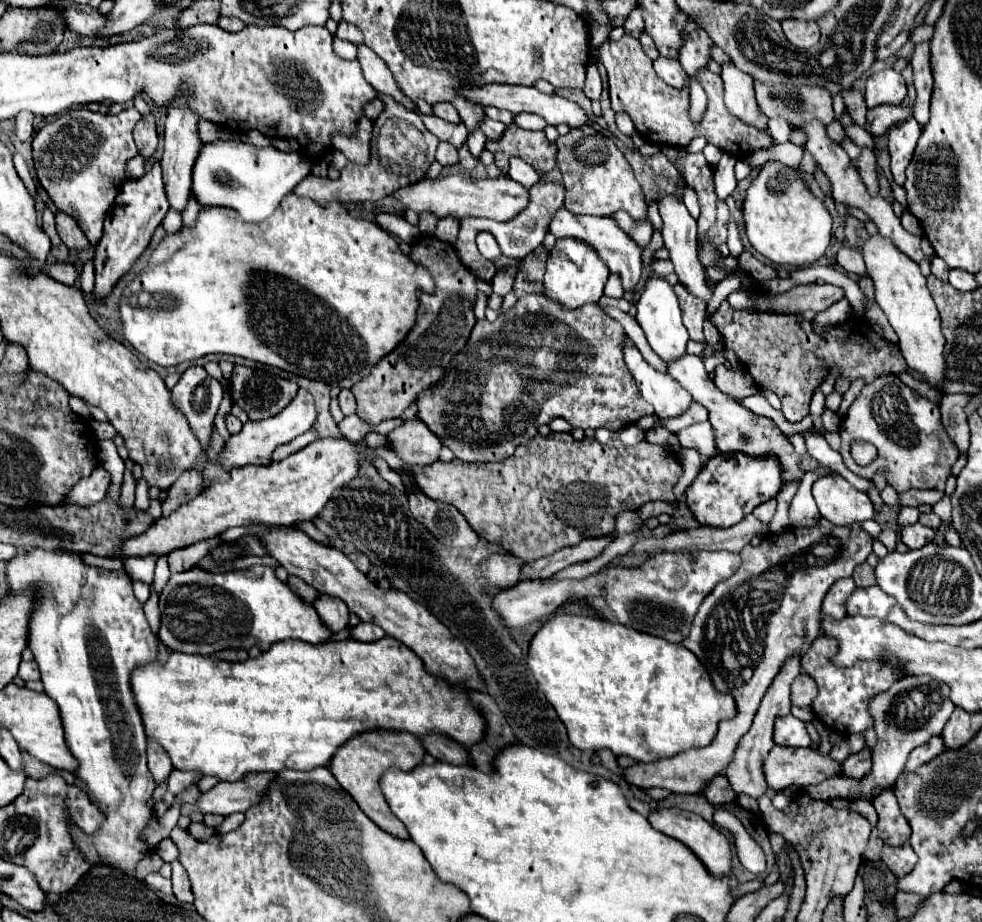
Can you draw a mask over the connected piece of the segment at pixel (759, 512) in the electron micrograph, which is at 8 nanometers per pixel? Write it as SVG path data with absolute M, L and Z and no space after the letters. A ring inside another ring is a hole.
M772 498L772 500L768 500L768 502L760 504L760 506L756 506L752 514L754 514L756 518L760 518L762 522L770 522L772 516L774 516L774 512L776 512L776 500Z

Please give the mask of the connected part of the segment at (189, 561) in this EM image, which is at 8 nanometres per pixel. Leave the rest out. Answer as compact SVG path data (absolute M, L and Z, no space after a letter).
M210 538L210 540L202 540L202 542L196 542L192 546L186 546L186 548L180 548L180 550L174 550L170 556L168 556L168 564L170 564L170 572L184 572L188 568L194 568L196 562L200 558L204 558L206 554L210 554L212 548L216 548L222 540L220 538Z

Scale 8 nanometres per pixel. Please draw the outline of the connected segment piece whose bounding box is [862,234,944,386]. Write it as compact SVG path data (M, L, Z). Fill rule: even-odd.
M872 234L864 246L862 256L868 268L870 278L876 288L876 302L884 310L890 326L896 330L900 342L900 352L906 358L906 364L918 372L922 372L930 384L938 386L944 380L944 336L940 332L940 316L932 294L926 286L926 278L922 276L918 264L902 254L890 238L882 234Z

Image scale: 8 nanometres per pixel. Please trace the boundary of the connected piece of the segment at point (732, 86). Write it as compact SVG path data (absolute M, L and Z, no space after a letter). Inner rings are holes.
M724 62L720 68L722 68L720 76L724 80L726 108L742 122L752 124L760 130L768 130L768 118L756 102L752 78L748 78L748 74L738 70L732 62Z

